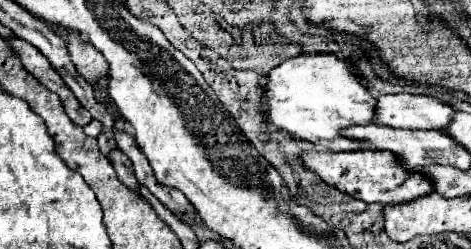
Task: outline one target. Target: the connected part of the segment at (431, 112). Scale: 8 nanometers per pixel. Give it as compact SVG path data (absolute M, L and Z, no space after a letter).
M386 94L376 98L374 124L390 128L410 128L428 130L444 128L454 116L454 108L442 104L438 98L418 96L418 94Z

